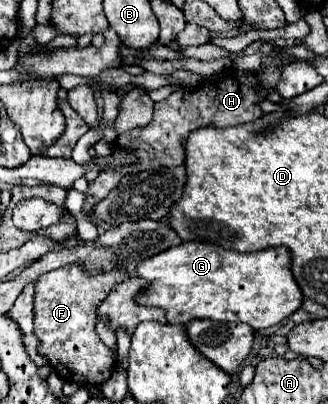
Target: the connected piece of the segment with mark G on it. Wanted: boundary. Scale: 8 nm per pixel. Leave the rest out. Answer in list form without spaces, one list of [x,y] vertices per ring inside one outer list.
[[[183,242],[143,260],[137,274],[149,280],[149,290],[141,294],[139,302],[143,306],[165,308],[169,324],[209,318],[219,322],[245,322],[253,330],[263,330],[289,318],[303,302],[301,288],[291,272],[291,254],[285,246],[241,254],[217,244]]]

